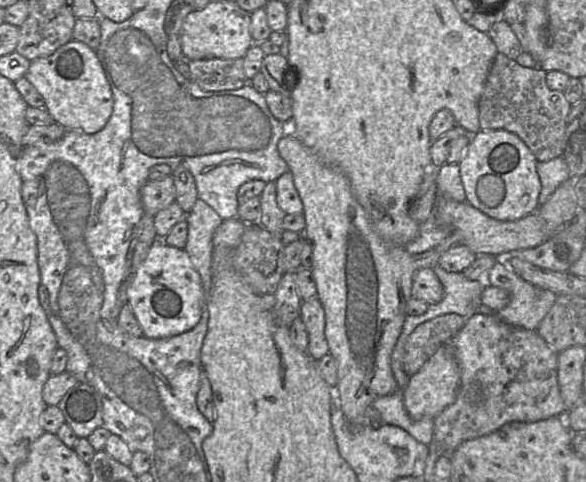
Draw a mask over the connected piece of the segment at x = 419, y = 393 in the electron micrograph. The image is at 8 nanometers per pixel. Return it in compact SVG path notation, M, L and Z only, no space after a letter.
M450 343L443 344L421 369L409 378L403 393L403 404L408 415L415 421L422 418L435 418L455 402L460 381L460 370L452 347Z

